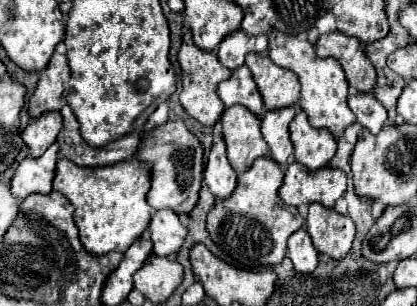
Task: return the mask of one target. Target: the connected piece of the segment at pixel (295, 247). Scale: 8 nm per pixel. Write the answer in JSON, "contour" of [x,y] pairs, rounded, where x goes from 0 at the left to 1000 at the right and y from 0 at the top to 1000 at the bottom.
{"contour":[[[729,745],[691,778],[691,837],[705,856],[705,882],[743,895],[763,869],[763,824],[748,804],[748,784]]]}

